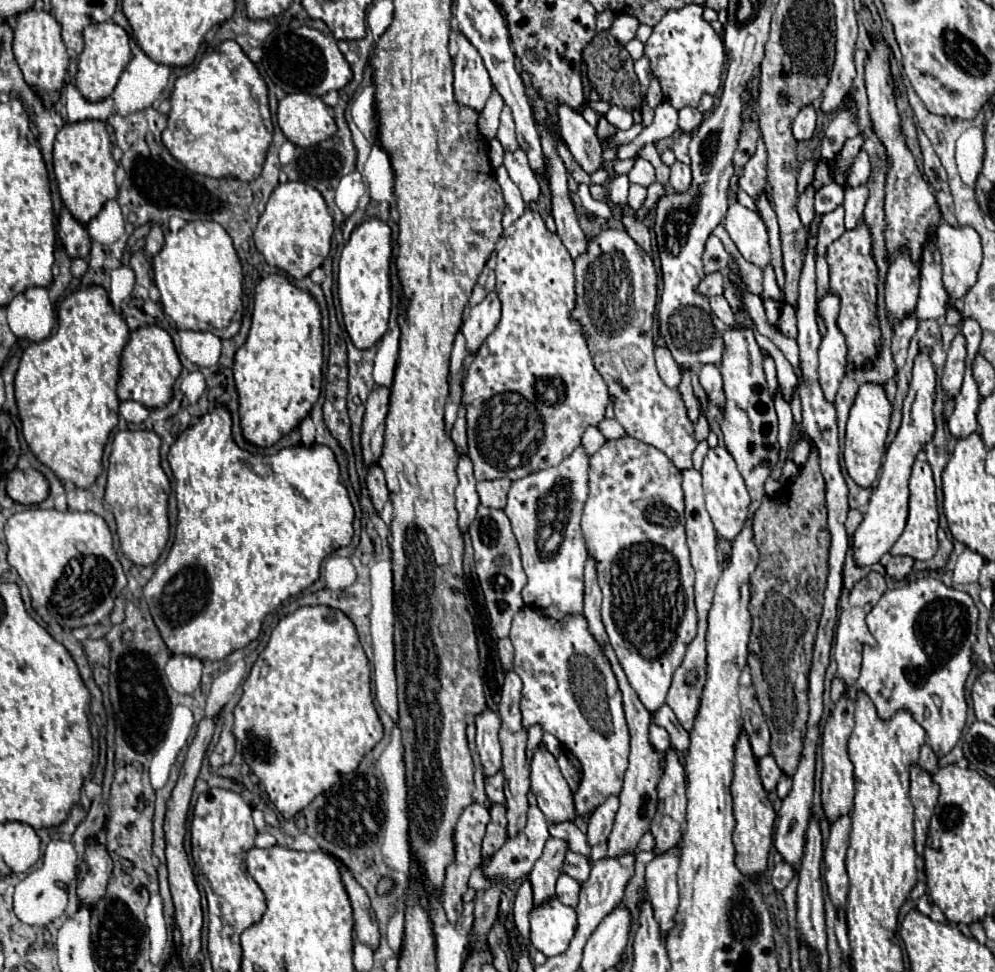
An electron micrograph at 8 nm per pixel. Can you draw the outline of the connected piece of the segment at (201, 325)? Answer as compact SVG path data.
M191 221L181 231L167 233L163 249L153 257L153 275L155 275L155 285L161 293L161 307L175 321L177 329L209 331L219 339L231 339L239 333L241 317L243 317L243 303L241 303L243 271L233 241L219 223Z

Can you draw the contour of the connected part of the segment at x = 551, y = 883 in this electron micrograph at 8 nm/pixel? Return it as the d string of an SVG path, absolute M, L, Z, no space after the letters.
M549 839L545 843L543 855L535 861L529 879L533 887L533 905L543 905L555 897L555 881L561 873L567 853L567 843L561 839Z

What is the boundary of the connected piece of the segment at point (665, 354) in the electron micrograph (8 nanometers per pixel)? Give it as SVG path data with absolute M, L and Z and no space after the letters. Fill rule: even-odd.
M657 347L655 349L655 359L657 359L657 369L659 369L661 381L667 387L671 387L671 389L679 387L679 383L681 383L681 369L675 365L669 349L667 347Z

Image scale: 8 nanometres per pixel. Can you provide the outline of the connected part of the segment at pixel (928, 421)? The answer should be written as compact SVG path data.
M917 353L915 365L913 365L913 379L909 383L909 393L903 401L903 423L899 427L895 441L887 449L877 487L873 489L871 499L869 499L869 509L863 515L863 521L853 535L853 559L855 559L855 565L859 565L859 567L877 563L885 553L889 553L889 549L901 537L901 533L905 529L907 501L909 501L907 481L911 475L911 465L915 461L915 455L925 447L927 441L931 441L931 437L935 433L933 399L935 399L933 363L929 361L927 353Z

